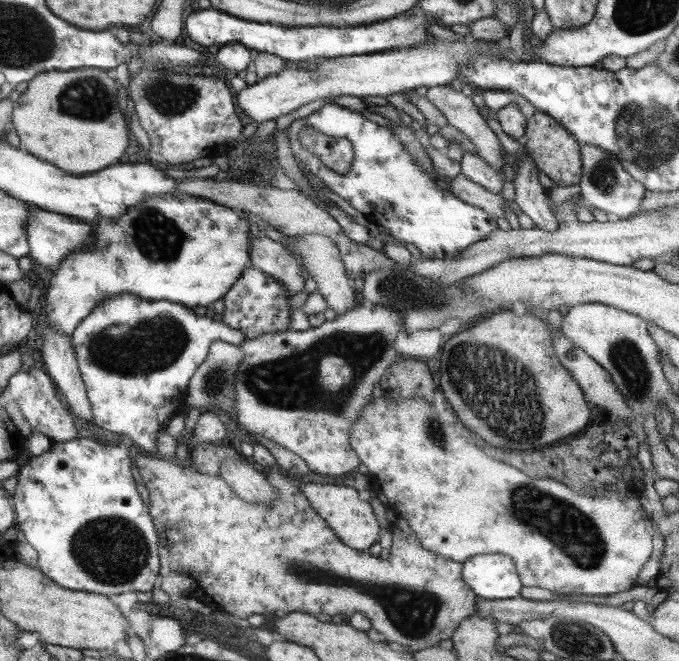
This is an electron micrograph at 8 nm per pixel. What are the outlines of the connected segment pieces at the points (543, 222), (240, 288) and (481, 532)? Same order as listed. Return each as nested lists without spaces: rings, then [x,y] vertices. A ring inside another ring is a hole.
[[[528,156],[518,159],[512,178],[515,192],[513,202],[523,214],[529,216],[535,227],[552,231],[558,228],[558,221],[547,204],[547,190],[539,183],[537,173]]]
[[[245,267],[237,282],[223,296],[225,310],[222,321],[235,330],[241,331],[246,340],[259,337],[260,334],[278,333],[286,330],[289,316],[289,294],[271,275]]]
[[[379,393],[375,395],[374,399],[369,400],[369,404],[365,405],[360,417],[352,425],[349,438],[351,439],[352,449],[356,451],[357,458],[367,468],[372,487],[378,494],[386,498],[388,507],[399,512],[399,516],[408,524],[413,535],[419,541],[421,548],[431,551],[433,554],[452,559],[453,562],[463,564],[469,557],[481,554],[504,554],[512,558],[517,573],[519,573],[522,586],[536,586],[559,595],[586,594],[587,596],[609,596],[610,594],[617,594],[635,587],[637,574],[639,574],[639,570],[643,568],[643,564],[647,562],[647,558],[651,554],[651,534],[653,534],[651,521],[642,509],[640,502],[637,502],[635,498],[630,495],[621,498],[621,495],[616,494],[616,491],[609,490],[593,491],[593,493],[583,495],[579,491],[565,486],[564,483],[556,480],[533,478],[525,475],[524,472],[517,470],[515,467],[495,462],[489,456],[485,456],[479,448],[469,444],[465,438],[457,436],[451,430],[451,424],[445,424],[445,422],[441,424],[441,420],[435,420],[433,404],[429,404],[427,399],[411,397],[394,402],[393,399],[385,398]]]

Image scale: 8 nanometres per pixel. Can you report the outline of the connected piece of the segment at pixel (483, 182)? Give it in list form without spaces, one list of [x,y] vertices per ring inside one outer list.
[[[462,150],[462,157],[460,160],[460,173],[473,182],[482,186],[485,190],[503,196],[500,193],[502,177],[497,174],[494,168],[491,168],[482,158],[473,155],[465,150]]]

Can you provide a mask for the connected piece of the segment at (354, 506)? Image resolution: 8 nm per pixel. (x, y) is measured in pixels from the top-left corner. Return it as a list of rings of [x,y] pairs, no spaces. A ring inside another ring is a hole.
[[[294,481],[304,497],[308,499],[315,512],[335,532],[337,539],[345,546],[352,547],[353,550],[365,551],[379,538],[379,526],[377,526],[376,516],[371,512],[371,506],[367,501],[359,500],[357,492],[352,487],[340,483],[311,483]]]

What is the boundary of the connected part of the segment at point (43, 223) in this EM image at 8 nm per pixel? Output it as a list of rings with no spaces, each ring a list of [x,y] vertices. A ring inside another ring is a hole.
[[[32,207],[28,218],[28,237],[31,245],[30,256],[39,264],[55,271],[61,261],[78,250],[83,250],[94,242],[94,230],[80,220],[59,213],[49,212],[39,207]]]

